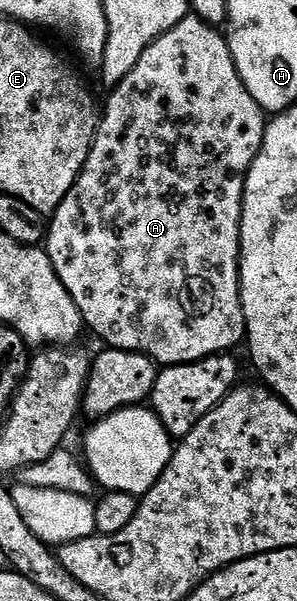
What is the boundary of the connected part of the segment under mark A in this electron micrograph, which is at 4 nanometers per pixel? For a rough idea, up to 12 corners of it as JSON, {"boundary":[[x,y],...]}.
{"boundary":[[184,18],[48,223],[114,350],[236,351],[266,111]]}

